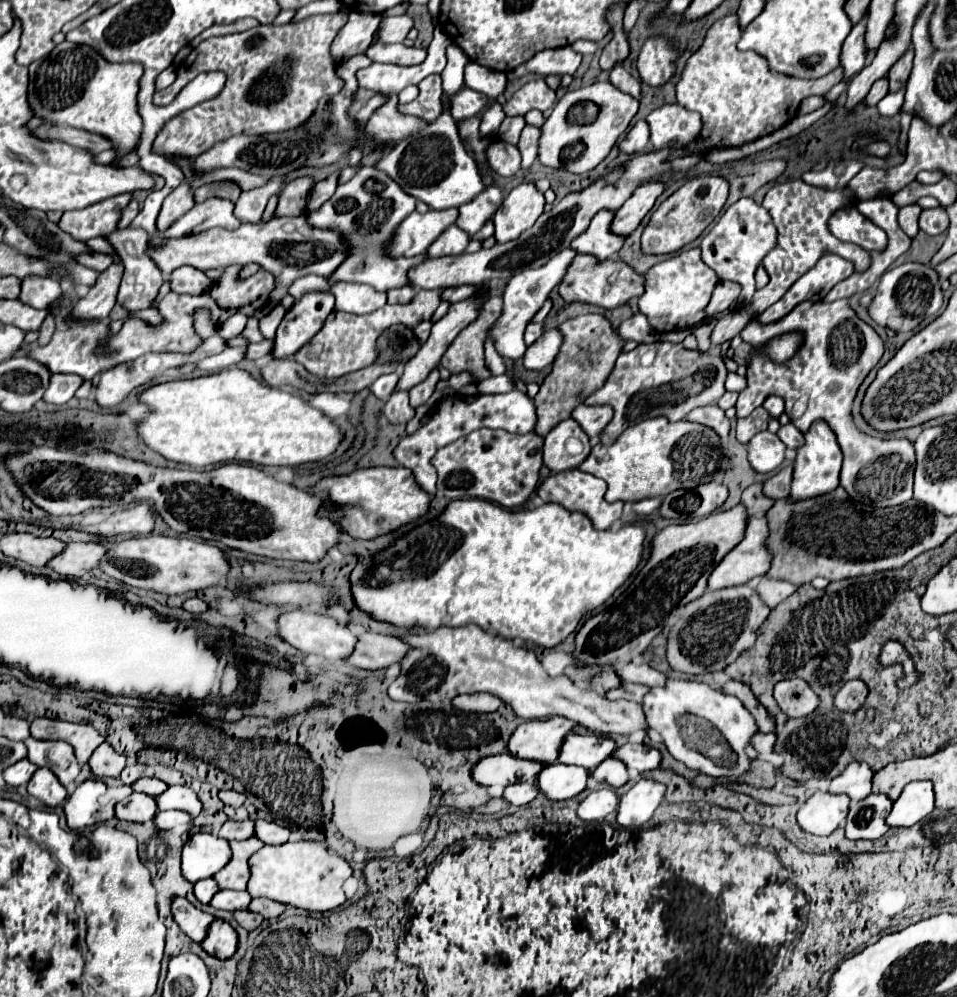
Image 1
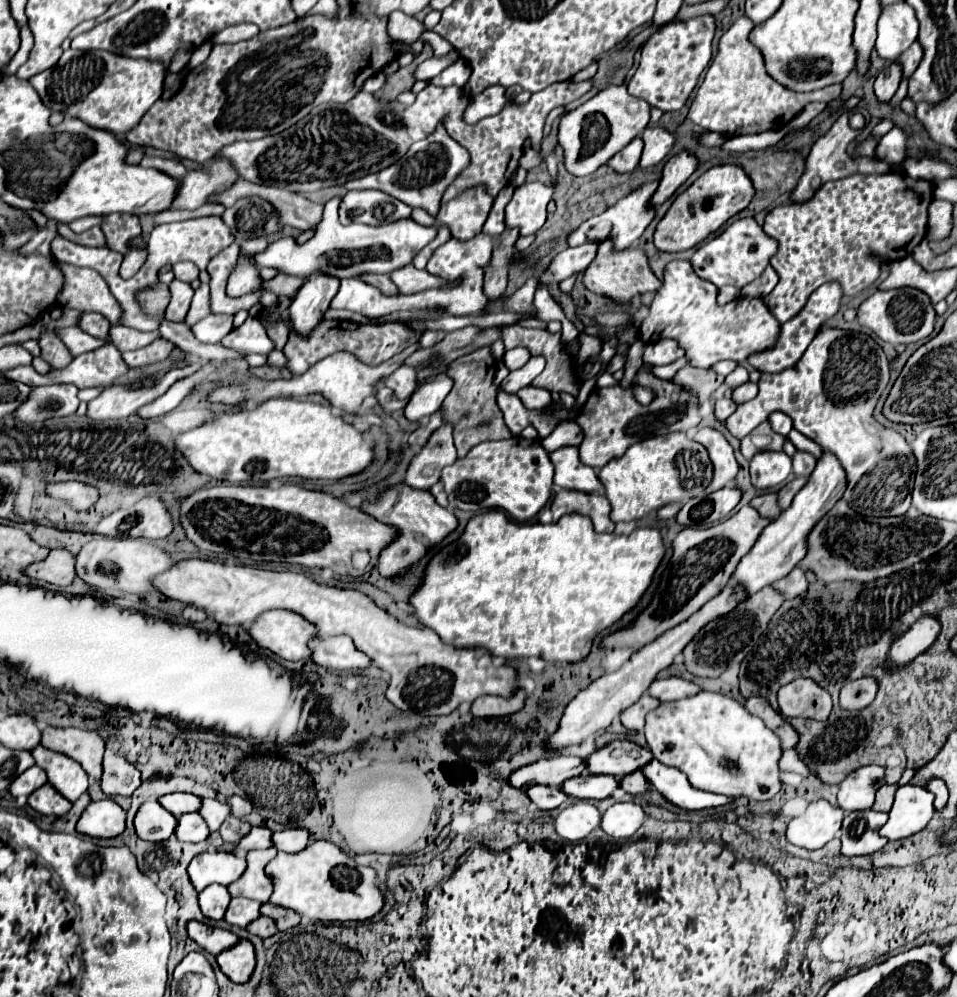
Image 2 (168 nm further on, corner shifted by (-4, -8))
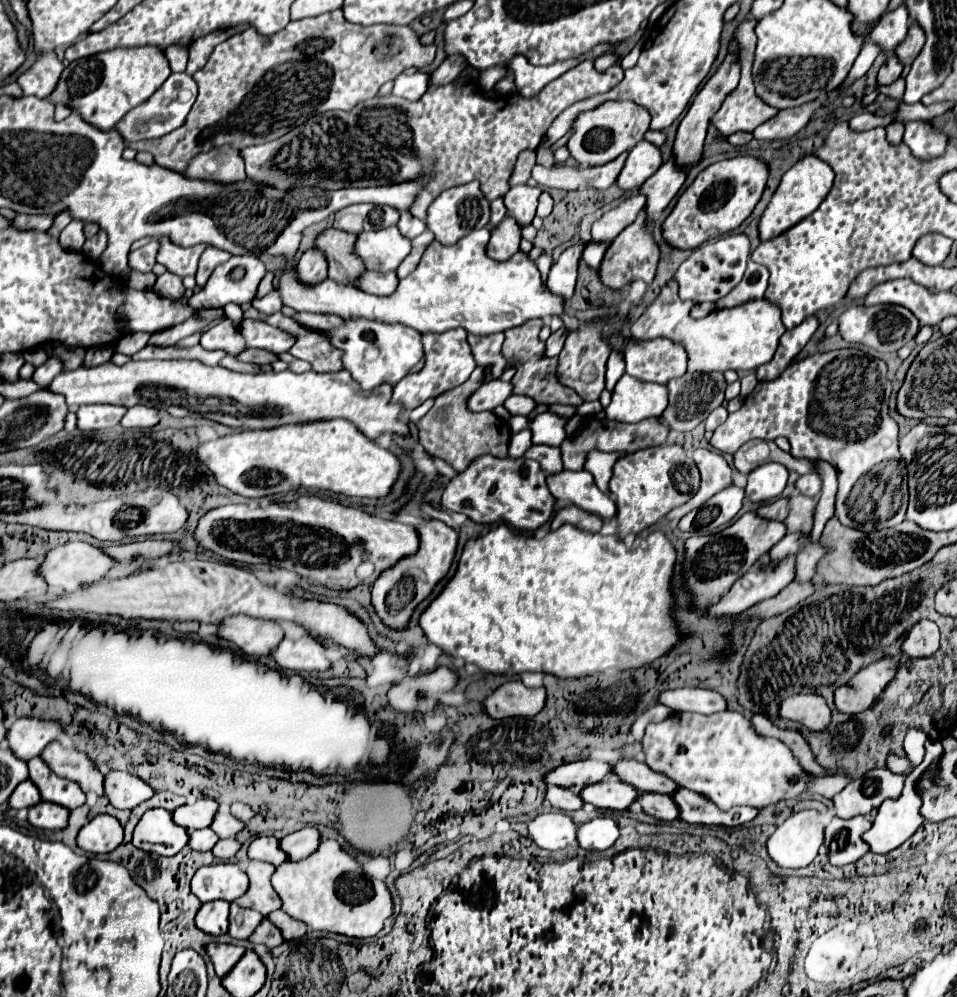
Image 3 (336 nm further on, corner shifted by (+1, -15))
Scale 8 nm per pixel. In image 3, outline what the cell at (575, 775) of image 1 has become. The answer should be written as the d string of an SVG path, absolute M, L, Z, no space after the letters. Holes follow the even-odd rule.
M612 776L612 780L602 780L600 784L586 786L580 796L584 802L590 802L602 810L628 810L640 794L630 784Z

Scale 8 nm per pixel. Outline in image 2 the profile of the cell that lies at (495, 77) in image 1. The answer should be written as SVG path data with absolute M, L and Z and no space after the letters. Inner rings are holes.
M433 31L423 33L423 35L421 35L421 41L429 43L429 45L433 47L433 51L435 51L435 55L437 55L437 57L445 57L445 55L449 55L449 53L453 53L453 51L455 51L455 47L451 47L443 37L439 37L439 35L437 35L437 33L433 33Z

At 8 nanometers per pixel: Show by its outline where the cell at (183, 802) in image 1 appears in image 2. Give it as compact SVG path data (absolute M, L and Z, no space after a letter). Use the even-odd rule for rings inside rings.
M201 799L201 807L197 813L205 819L205 823L211 831L217 831L221 827L223 819L229 815L229 805L219 803L217 799Z

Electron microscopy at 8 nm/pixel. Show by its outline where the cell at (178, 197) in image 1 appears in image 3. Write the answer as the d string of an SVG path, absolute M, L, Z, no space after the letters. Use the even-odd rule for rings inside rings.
M232 146L212 148L212 152L198 154L186 168L186 176L196 176L202 180L222 180L224 184L232 184L242 180L244 174L244 160L240 150Z

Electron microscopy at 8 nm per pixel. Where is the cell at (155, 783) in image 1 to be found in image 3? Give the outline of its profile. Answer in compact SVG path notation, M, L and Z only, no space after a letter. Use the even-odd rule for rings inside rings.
M204 798L204 800L196 800L192 804L184 804L176 808L172 818L176 820L176 824L180 824L186 830L200 830L212 824L216 812L218 812L218 802Z

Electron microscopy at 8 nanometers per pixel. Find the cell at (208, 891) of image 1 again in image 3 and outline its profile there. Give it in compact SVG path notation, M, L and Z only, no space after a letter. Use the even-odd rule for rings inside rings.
M222 900L212 904L202 904L200 912L196 914L196 926L212 936L220 936L228 932L228 906Z

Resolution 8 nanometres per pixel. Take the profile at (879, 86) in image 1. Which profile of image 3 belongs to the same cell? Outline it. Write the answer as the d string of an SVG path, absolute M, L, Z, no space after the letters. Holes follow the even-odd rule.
M890 56L878 72L878 84L892 84L896 78L900 78L900 74L902 74L902 62L896 56Z

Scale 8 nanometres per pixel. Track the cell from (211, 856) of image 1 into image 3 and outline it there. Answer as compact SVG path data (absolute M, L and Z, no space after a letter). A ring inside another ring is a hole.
M220 862L200 868L192 878L192 892L202 902L234 902L248 890L248 876L234 862Z

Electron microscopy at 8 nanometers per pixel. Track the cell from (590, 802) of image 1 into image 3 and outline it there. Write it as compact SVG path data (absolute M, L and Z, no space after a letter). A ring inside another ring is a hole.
M562 812L538 814L528 822L528 838L544 850L562 850L576 842L576 824Z

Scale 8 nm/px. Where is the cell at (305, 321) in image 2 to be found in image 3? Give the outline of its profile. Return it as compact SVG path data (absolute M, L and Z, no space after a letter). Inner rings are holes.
M318 248L306 250L300 256L296 270L298 270L300 280L308 280L308 284L318 284L320 280L326 278L326 272L328 272L328 262L326 262L324 252Z

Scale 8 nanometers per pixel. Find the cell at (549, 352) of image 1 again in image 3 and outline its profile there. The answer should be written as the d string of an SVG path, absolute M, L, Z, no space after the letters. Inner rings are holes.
M490 380L484 382L478 390L474 390L468 398L468 410L472 412L484 412L484 410L494 410L496 406L504 404L504 400L512 394L512 384L502 382L502 380Z

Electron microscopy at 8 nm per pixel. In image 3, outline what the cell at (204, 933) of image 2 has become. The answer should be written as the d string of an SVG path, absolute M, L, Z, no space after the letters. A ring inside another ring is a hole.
M208 944L206 952L212 958L218 978L224 978L236 966L236 962L242 958L242 954L246 950L242 946L234 946L234 944Z

